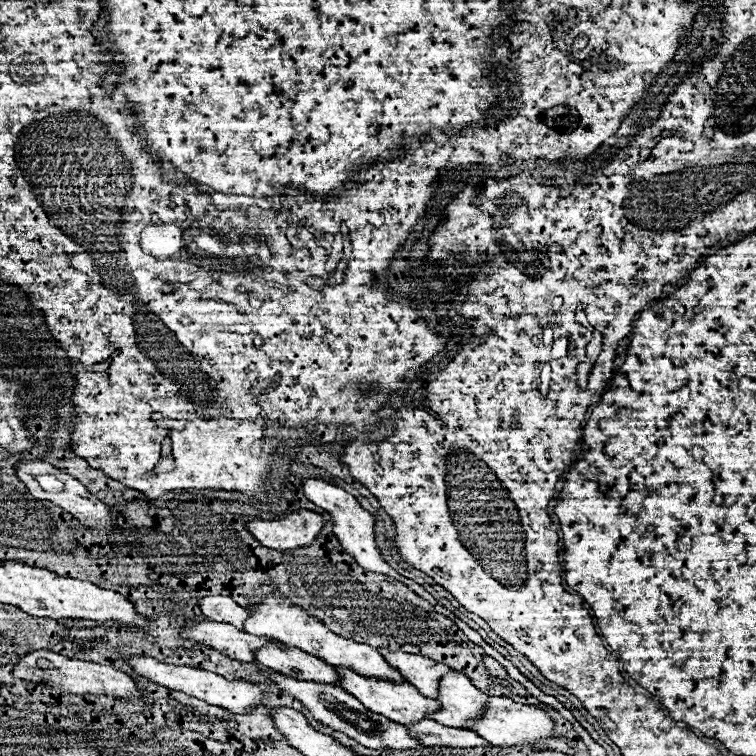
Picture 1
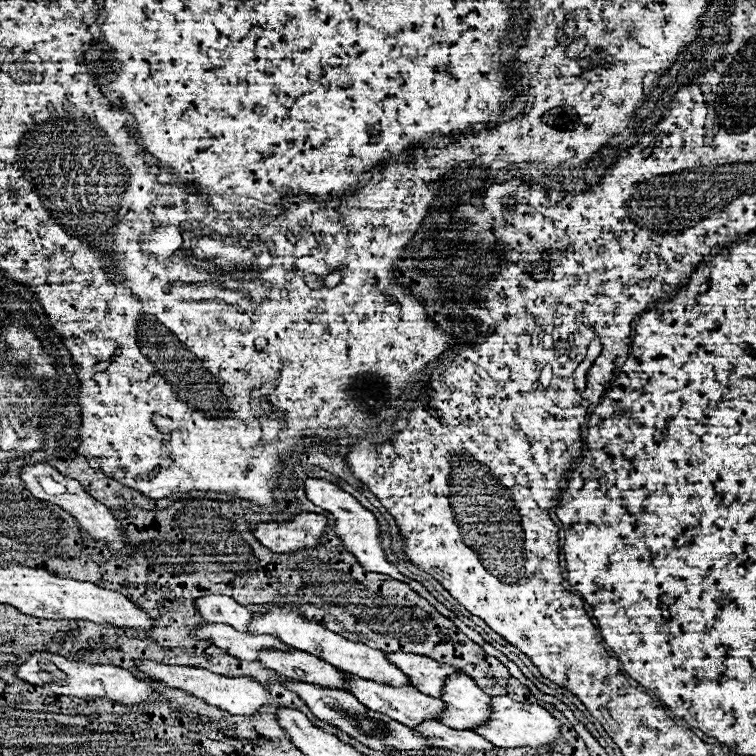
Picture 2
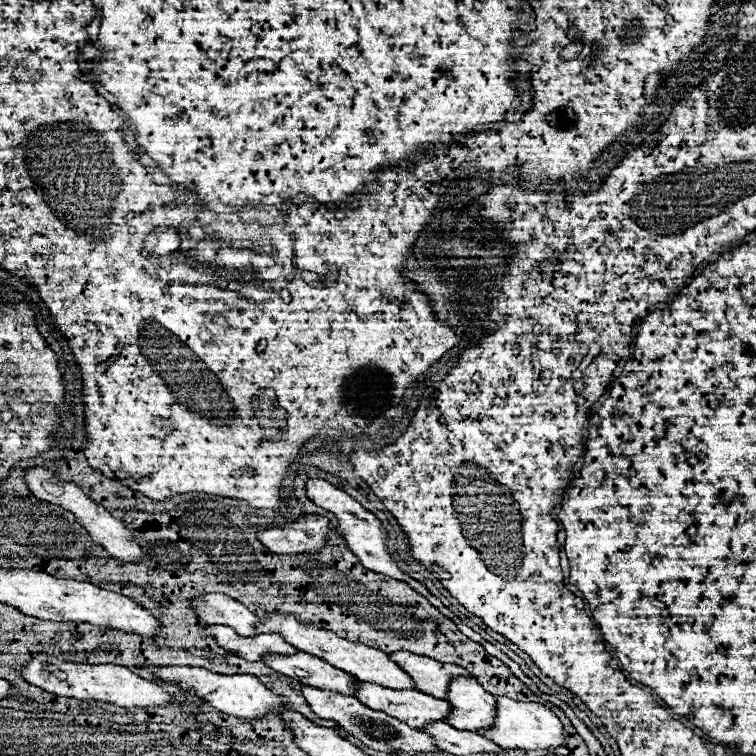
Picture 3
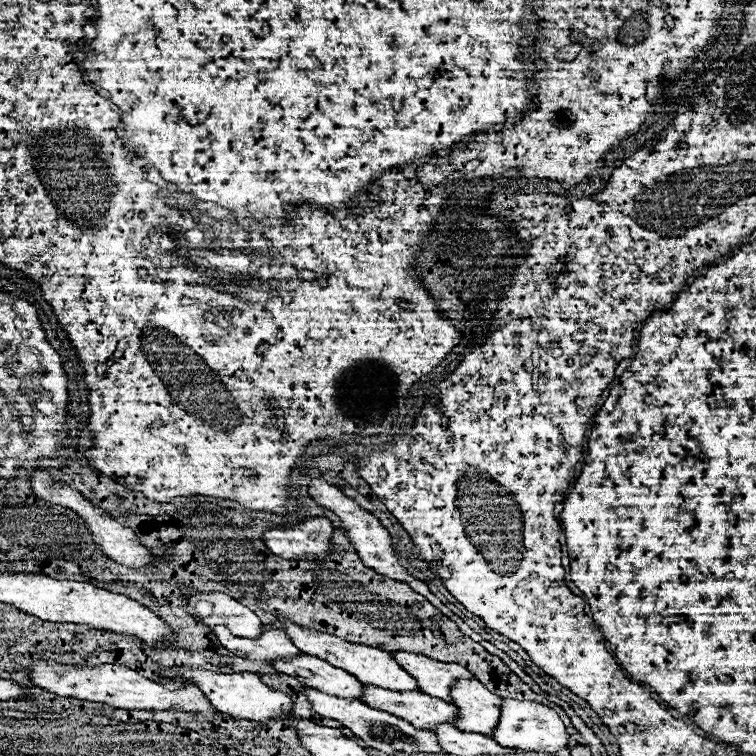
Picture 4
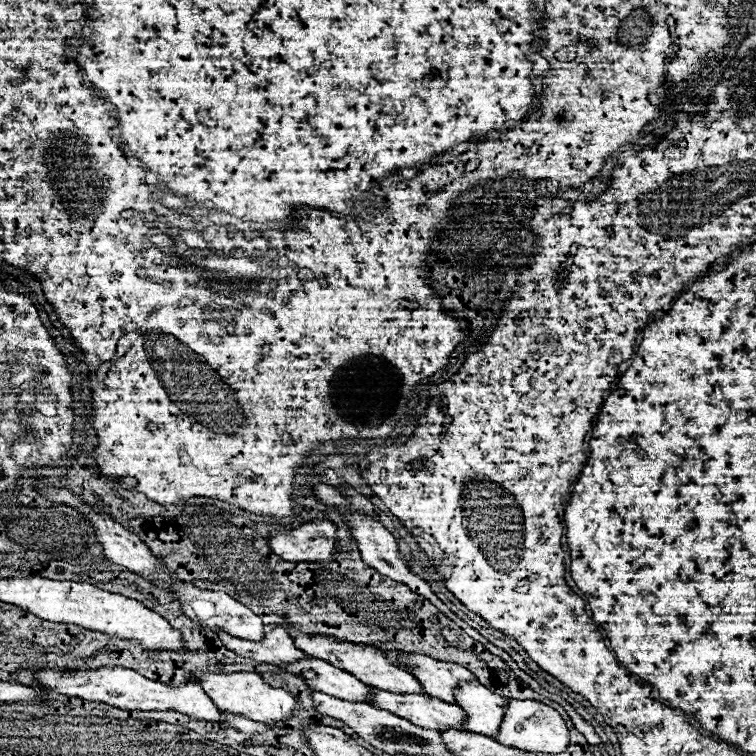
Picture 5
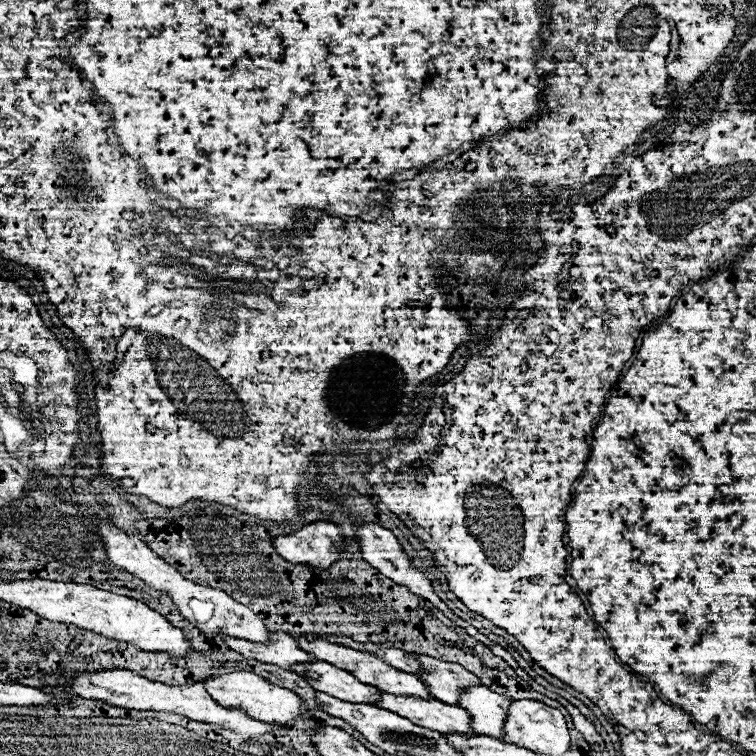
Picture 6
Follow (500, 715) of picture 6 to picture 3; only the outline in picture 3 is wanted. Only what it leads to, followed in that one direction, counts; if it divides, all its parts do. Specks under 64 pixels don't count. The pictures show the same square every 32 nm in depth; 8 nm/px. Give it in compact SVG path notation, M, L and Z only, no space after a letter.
M476 678L452 680L446 700L454 706L448 724L458 730L488 730L496 720L496 696L486 692Z

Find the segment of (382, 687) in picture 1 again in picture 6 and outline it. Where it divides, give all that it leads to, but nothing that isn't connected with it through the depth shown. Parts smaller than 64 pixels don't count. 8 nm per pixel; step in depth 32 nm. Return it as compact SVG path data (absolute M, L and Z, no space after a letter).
M382 694L382 702L378 702L378 706L408 718L416 726L436 730L440 734L456 732L460 736L476 736L472 730L472 716L460 706L448 706L440 700L422 700L416 696L394 694Z

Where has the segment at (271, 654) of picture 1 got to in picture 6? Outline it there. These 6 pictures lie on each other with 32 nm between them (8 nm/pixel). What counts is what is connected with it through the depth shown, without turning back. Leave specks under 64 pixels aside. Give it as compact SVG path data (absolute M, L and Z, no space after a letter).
M314 662L314 664L300 664L292 666L296 674L304 674L312 688L324 694L332 694L334 698L344 698L346 702L380 702L382 692L370 684L358 682L346 670L340 670L328 662Z

